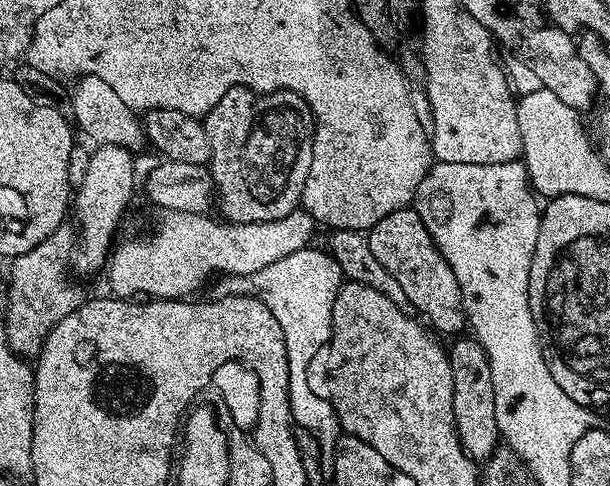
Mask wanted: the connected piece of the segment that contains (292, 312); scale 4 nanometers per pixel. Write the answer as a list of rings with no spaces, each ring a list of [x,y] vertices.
[[[309,247],[302,251],[294,251],[294,255],[286,255],[286,259],[278,259],[278,263],[270,263],[270,267],[262,267],[262,271],[254,271],[250,275],[230,273],[213,280],[213,298],[217,297],[257,297],[278,319],[278,327],[282,327],[282,339],[290,343],[290,347],[312,347],[326,321],[332,321],[334,315],[334,299],[346,278],[342,267],[323,248]]]

